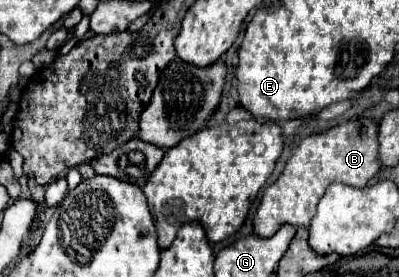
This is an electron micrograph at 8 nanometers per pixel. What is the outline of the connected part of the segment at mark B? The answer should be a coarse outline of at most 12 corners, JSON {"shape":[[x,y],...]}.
{"shape":[[356,118],[300,142],[254,234],[308,228],[334,182],[378,174],[378,126]]}

